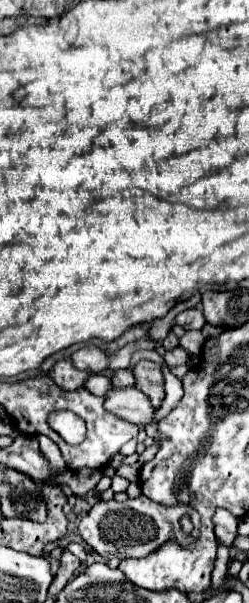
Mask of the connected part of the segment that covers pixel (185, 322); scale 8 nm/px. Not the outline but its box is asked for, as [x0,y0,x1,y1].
[175,308,205,330]

